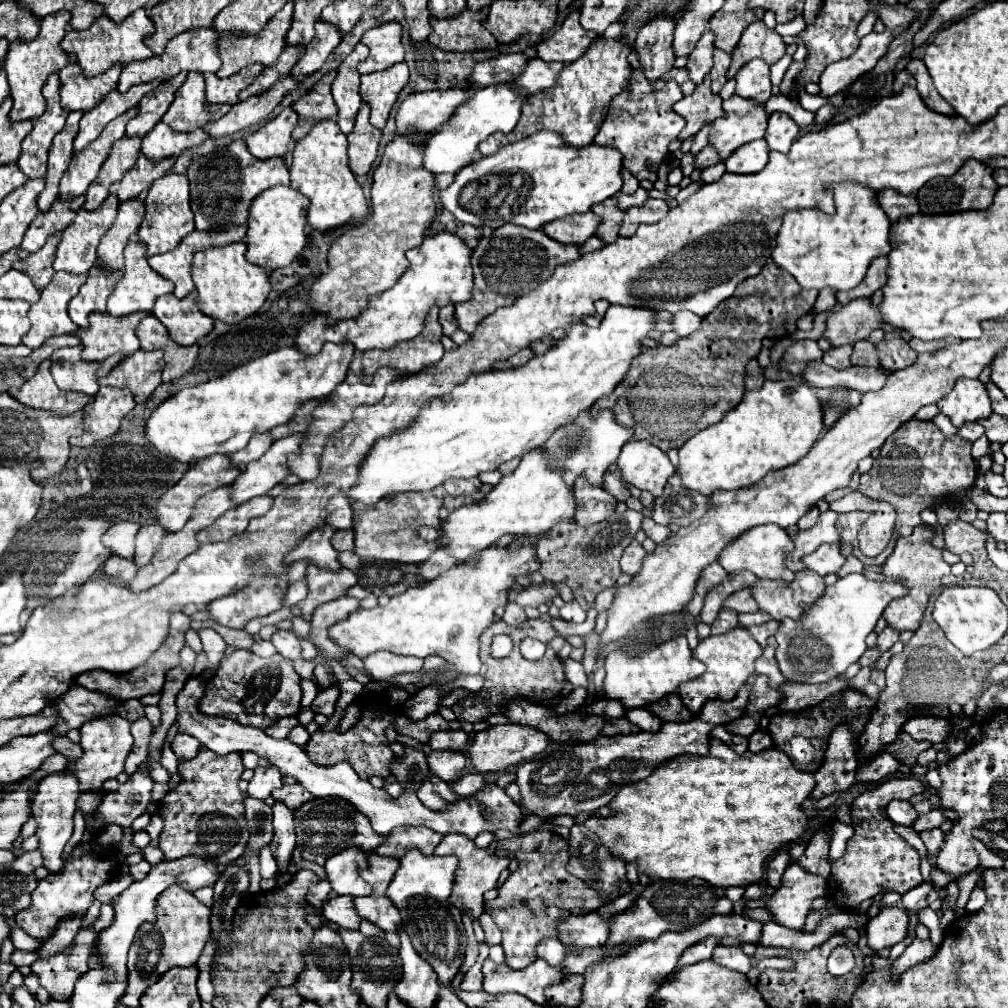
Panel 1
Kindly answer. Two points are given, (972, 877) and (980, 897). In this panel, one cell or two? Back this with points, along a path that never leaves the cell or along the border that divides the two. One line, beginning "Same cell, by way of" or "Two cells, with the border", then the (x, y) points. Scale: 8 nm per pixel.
Two cells, with the border (965, 912), (966, 904), (968, 904), (968, 900), (970, 900), (970, 894), (972, 894), (974, 888), (977, 886)

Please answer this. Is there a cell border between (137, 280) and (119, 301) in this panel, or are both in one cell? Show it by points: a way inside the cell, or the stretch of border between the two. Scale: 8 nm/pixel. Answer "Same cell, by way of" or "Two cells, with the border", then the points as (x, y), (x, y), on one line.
Same cell, by way of (130, 291)

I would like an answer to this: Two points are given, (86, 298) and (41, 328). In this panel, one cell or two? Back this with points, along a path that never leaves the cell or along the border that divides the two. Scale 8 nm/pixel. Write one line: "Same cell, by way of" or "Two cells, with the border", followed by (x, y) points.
Two cells, with the border (80, 330), (76, 323), (72, 322), (67, 307), (70, 300), (80, 291), (82, 284), (85, 284), (87, 273)

